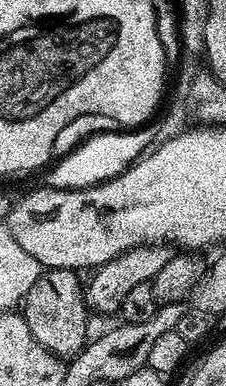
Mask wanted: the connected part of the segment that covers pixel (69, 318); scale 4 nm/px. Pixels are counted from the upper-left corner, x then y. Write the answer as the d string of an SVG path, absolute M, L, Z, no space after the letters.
M44 269L22 302L22 315L30 327L30 335L34 335L42 348L61 359L75 357L90 337L90 310L84 300L82 281L76 277L79 276L74 269Z

